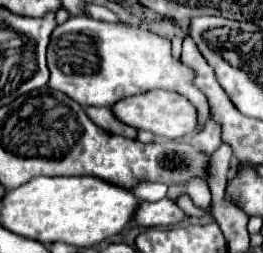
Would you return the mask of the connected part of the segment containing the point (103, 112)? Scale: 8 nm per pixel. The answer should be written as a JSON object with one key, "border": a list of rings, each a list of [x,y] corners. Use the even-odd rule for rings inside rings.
{"border":[[[84,107],[84,111],[86,111],[86,115],[90,115],[90,119],[92,119],[98,127],[102,127],[102,129],[106,129],[106,131],[112,131],[112,133],[116,133],[116,135],[124,135],[124,137],[132,137],[132,139],[136,137],[136,129],[130,127],[130,125],[120,123],[120,121],[114,117],[114,113],[112,113],[110,107]]]}

